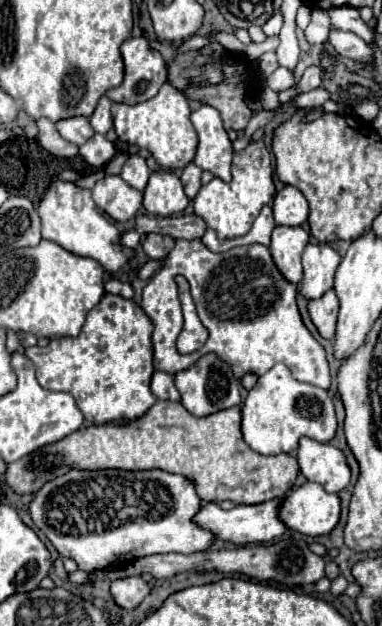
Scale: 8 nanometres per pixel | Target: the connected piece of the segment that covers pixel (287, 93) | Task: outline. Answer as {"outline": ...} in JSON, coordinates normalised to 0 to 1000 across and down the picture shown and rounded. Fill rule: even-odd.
{"outline":[[[817,104],[817,107],[806,107],[806,110],[796,113],[785,133],[728,150],[730,161],[746,165],[770,153],[788,150],[791,145],[817,145],[817,142],[827,142],[827,139],[838,139],[838,136],[843,136],[843,113],[838,113],[832,104]]]}

